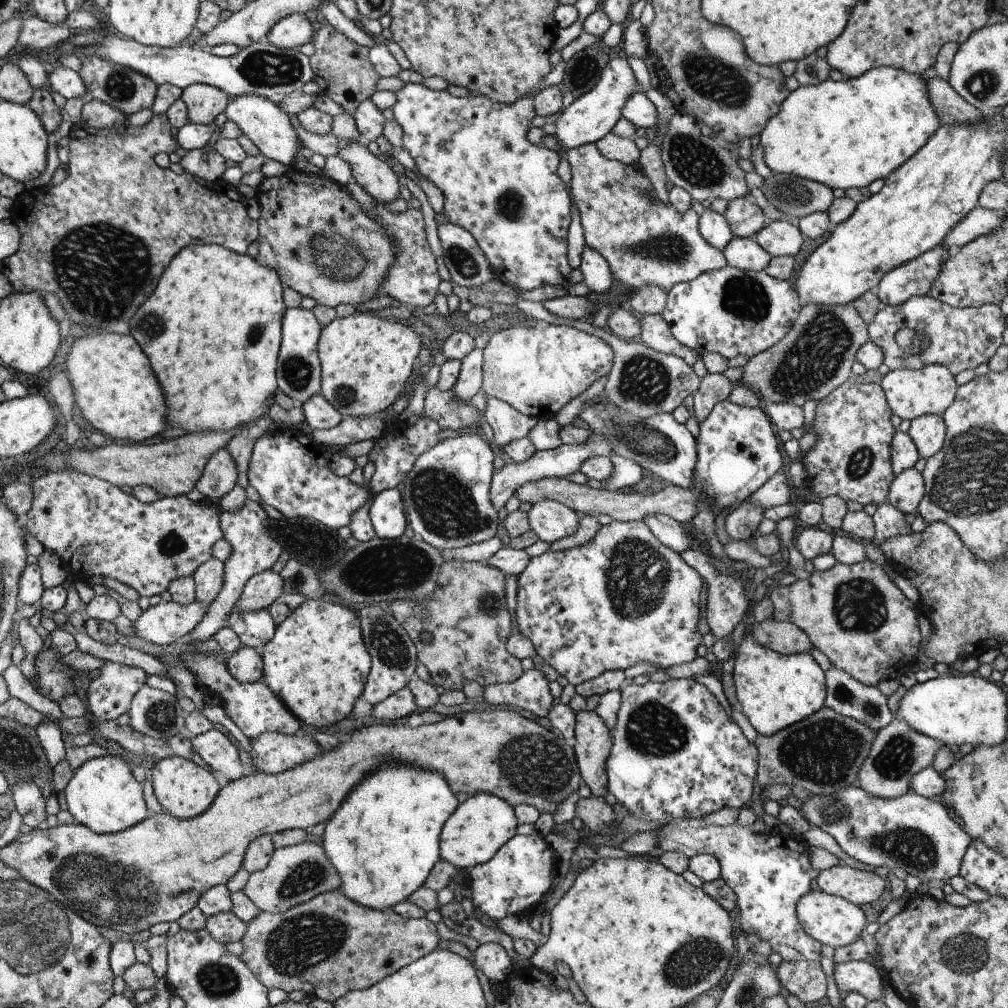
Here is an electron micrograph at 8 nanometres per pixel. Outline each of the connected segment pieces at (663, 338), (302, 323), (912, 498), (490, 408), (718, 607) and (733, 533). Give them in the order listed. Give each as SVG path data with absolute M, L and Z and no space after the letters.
M661 314L642 315L639 317L640 338L646 346L654 350L673 354L683 358L690 366L695 362L698 352L680 344L672 334L668 323Z
M290 307L284 311L284 348L280 355L280 390L290 396L295 404L302 404L312 395L320 393L322 387L322 365L319 361L318 344L322 338L323 325L310 309Z
M912 467L901 472L890 485L887 502L899 508L904 514L917 512L925 497L925 480L922 473Z
M487 395L486 400L484 413L494 433L496 445L493 447L503 455L502 450L506 443L526 437L539 420L518 412L510 404L495 396Z
M691 546L686 550L683 550L680 554L681 559L696 569L696 572L700 573L702 580L708 582L708 599L706 600L706 620L710 626L712 634L715 636L716 640L724 638L725 636L730 636L736 624L740 623L742 617L748 614L749 602L746 599L746 592L744 591L744 586L740 581L740 578L735 576L736 574L717 574L714 570L714 566L710 564L711 555L707 555L701 549L694 550Z
M748 499L725 518L725 526L733 540L748 540L757 531L766 508Z

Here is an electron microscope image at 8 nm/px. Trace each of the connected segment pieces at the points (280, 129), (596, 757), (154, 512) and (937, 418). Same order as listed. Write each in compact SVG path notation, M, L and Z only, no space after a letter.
M242 95L231 98L227 104L226 116L238 124L242 134L246 135L266 159L273 158L282 164L291 166L297 153L303 148L296 129L292 126L288 113L275 102L258 95Z
M581 710L575 713L575 738L573 747L575 757L581 772L581 779L592 791L592 795L605 797L609 793L607 783L607 758L612 748L611 730L606 726L604 719L595 710Z
M69 469L67 471L48 471L43 476L37 478L33 484L33 501L31 509L28 511L24 521L24 527L30 531L46 549L52 549L62 560L62 564L66 569L67 576L72 576L77 581L84 581L92 575L100 574L100 576L110 576L116 580L127 584L130 588L134 588L140 596L150 598L154 594L162 594L167 590L171 580L179 576L192 575L193 572L206 560L212 558L212 547L214 544L223 538L223 529L218 522L218 510L208 506L208 501L196 503L192 502L186 495L175 497L160 497L156 502L146 503L139 501L134 495L123 492L118 485L113 485L110 481L102 480L100 477L90 476L88 473L81 473Z
M922 415L911 420L907 433L912 437L921 458L927 459L944 446L947 428L940 415Z

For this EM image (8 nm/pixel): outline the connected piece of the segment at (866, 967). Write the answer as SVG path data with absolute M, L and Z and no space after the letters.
M868 960L836 963L833 975L837 988L842 992L858 993L869 1001L879 1000L882 994L880 971Z

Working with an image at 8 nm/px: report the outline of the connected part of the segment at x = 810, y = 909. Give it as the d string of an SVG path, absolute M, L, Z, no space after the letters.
M808 890L797 902L797 917L800 926L814 940L821 944L828 944L835 949L854 942L858 937L864 936L868 924L866 916L859 906L845 898L825 893L821 890Z

